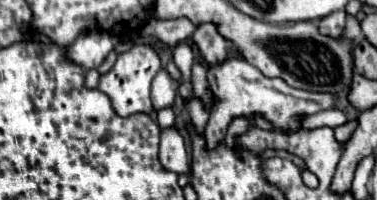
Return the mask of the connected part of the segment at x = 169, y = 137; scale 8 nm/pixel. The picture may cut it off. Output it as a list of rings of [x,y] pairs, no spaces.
[[[175,127],[161,131],[159,161],[171,173],[177,173],[177,175],[189,173],[189,157],[187,157],[185,141]]]

